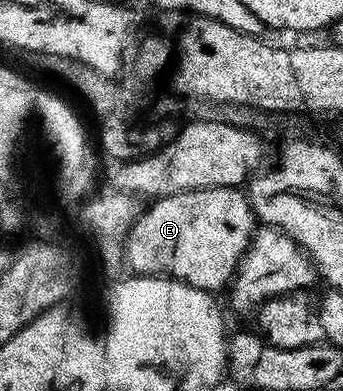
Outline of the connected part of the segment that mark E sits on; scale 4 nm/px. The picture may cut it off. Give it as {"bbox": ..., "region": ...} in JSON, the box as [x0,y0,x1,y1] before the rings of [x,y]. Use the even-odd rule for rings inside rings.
{"bbox":[125,187,257,293],"region":[[[218,187],[204,191],[186,191],[180,195],[165,195],[154,200],[151,208],[144,210],[127,234],[125,263],[139,277],[177,279],[202,291],[219,293],[234,279],[247,248],[257,230],[257,216],[251,209],[248,196],[234,187]]]}

